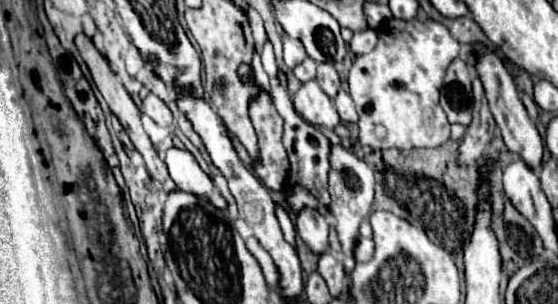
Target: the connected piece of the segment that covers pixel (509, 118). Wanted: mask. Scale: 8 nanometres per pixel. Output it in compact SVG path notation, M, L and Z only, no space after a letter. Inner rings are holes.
M476 44L472 52L476 52L476 74L480 76L480 82L484 86L484 92L486 92L486 98L490 104L490 112L492 112L498 128L502 130L502 138L504 138L508 150L522 156L522 160L530 168L538 168L542 164L542 138L540 138L536 126L532 124L532 120L528 118L524 104L520 102L520 96L518 96L518 90L516 90L516 84L514 84L510 72L504 68L502 60L496 54L488 54L482 44Z

